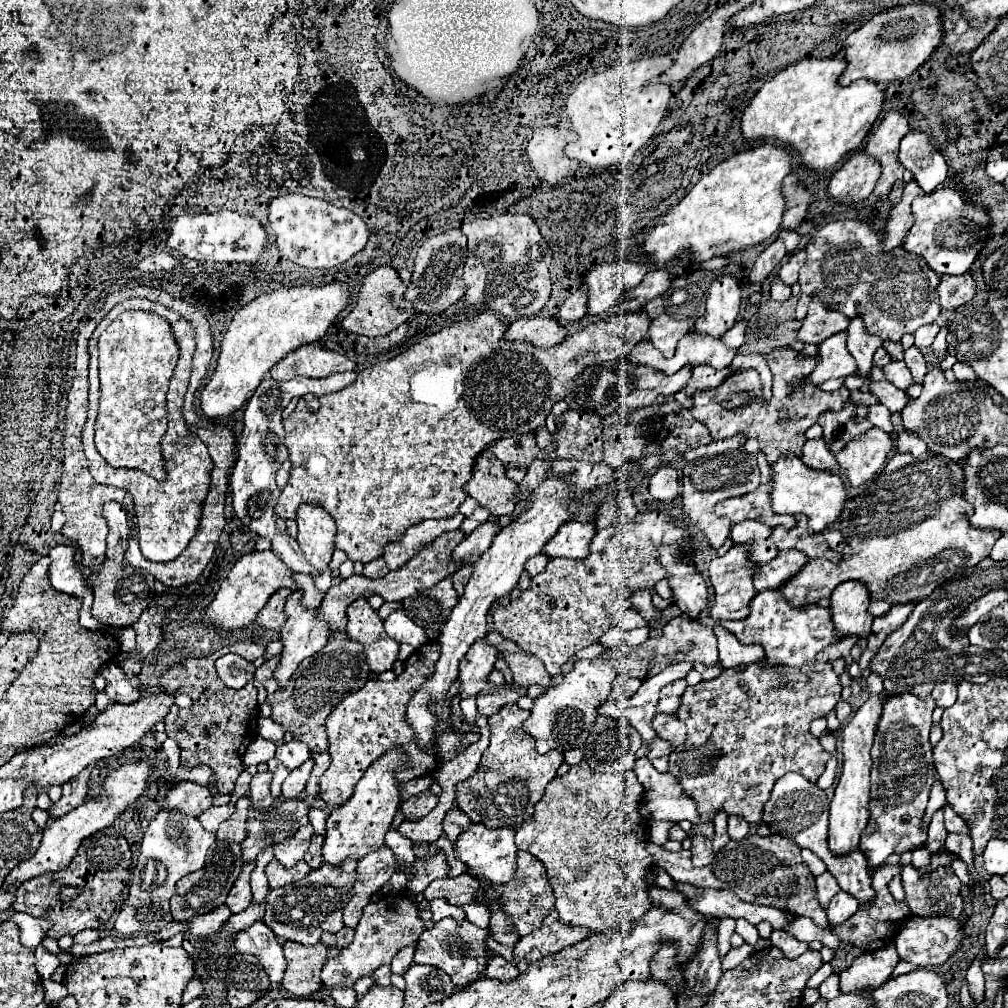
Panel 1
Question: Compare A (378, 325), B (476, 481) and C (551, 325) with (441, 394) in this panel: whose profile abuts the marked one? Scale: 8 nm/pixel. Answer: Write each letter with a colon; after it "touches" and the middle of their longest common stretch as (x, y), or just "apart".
A: apart
B: touches (472, 472)
C: touches (530, 342)

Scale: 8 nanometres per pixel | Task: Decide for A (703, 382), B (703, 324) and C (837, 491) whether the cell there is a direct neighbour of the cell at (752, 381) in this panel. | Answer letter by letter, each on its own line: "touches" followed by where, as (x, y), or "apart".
A: touches (711, 387)
B: apart
C: touches (785, 453)

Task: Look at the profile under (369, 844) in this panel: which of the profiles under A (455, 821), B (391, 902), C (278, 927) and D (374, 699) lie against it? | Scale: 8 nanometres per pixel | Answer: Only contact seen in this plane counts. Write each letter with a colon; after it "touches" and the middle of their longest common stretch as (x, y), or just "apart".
A: apart
B: apart
C: touches (342, 862)
D: touches (370, 766)

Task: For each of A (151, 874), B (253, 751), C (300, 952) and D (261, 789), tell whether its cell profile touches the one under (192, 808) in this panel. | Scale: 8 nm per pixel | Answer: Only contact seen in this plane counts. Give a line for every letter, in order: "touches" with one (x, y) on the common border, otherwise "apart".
A: touches (180, 811)
B: apart
C: apart
D: apart

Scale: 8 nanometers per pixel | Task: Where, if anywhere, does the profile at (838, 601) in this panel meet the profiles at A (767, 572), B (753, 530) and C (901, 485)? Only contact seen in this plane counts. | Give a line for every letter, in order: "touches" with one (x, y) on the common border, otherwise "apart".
A: apart
B: apart
C: touches (852, 580)

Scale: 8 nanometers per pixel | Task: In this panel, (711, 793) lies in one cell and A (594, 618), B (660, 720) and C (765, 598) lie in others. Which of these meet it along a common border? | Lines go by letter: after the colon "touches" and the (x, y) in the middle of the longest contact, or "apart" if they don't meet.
A: apart
B: touches (685, 730)
C: touches (787, 663)

